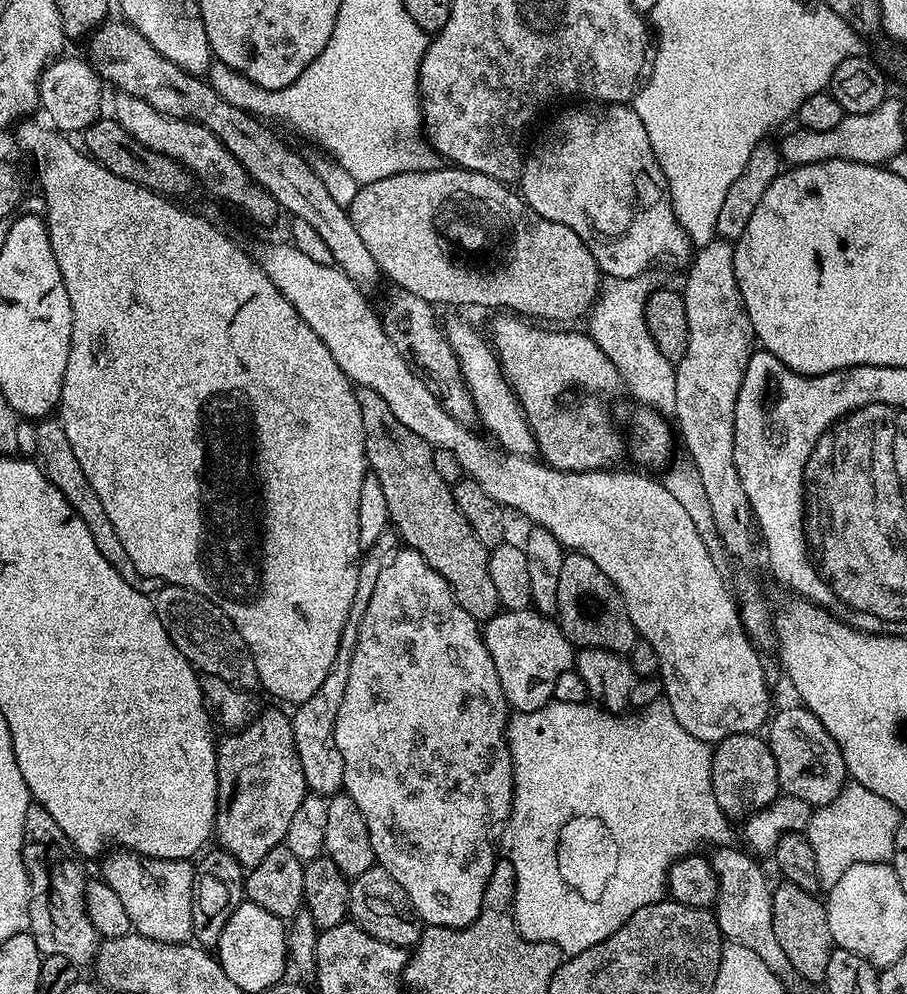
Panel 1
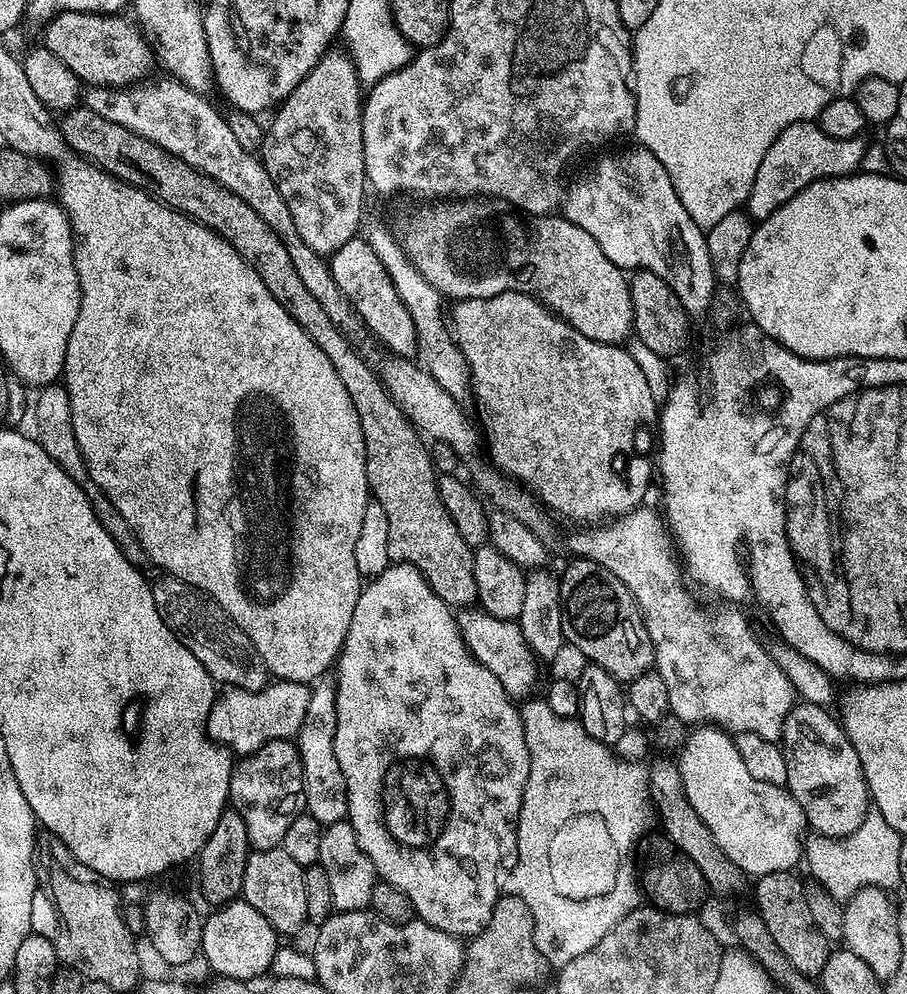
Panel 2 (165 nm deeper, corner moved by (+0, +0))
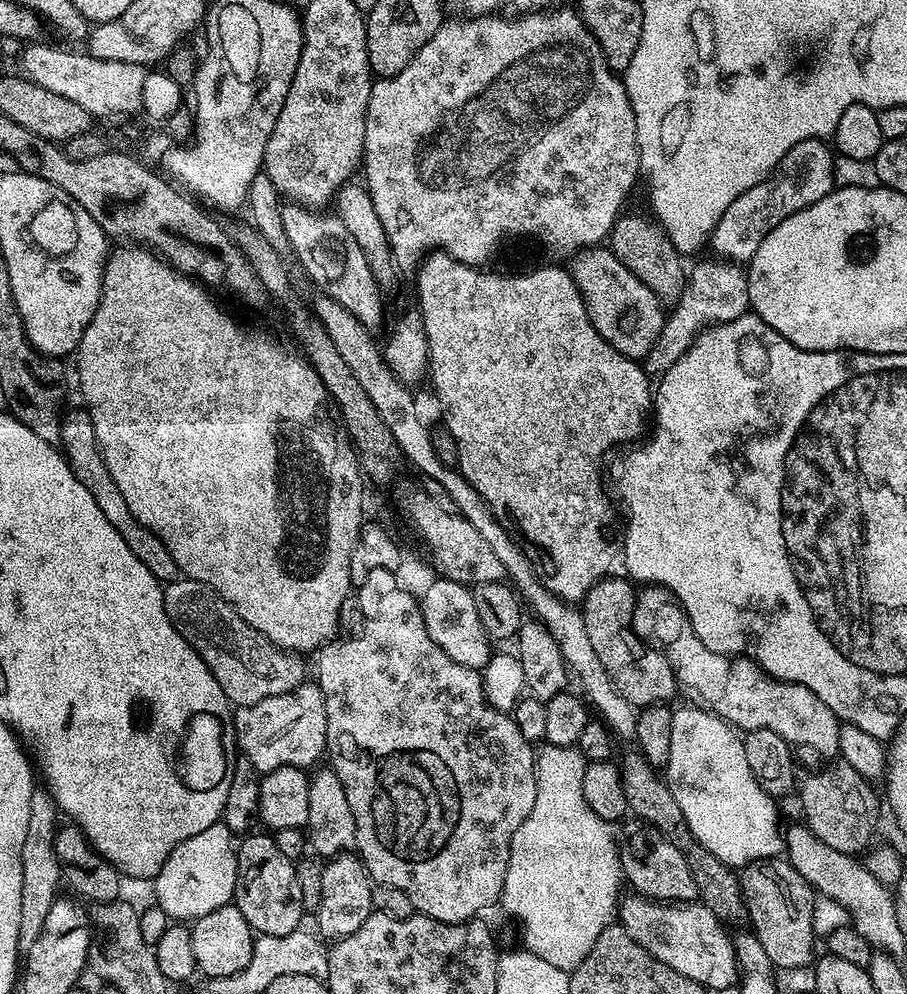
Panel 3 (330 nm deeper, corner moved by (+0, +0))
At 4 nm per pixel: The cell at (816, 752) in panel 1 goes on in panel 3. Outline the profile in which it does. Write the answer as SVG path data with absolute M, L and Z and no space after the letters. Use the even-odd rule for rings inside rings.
M828 762L825 768L812 772L808 777L801 779L798 784L798 796L800 792L800 804L804 807L803 821L808 825L813 834L832 850L838 850L847 856L856 856L864 847L867 849L873 843L872 831L876 828L876 792L873 785L854 766L843 762Z

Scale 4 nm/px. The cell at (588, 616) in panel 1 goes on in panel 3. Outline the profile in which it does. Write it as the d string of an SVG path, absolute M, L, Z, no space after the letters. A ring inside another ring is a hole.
M616 575L605 576L584 596L582 615L586 634L590 637L594 651L598 653L598 658L602 661L602 666L606 666L606 674L610 674L610 682L614 682L614 690L618 690L618 694L622 694L622 698L626 698L626 702L630 702L637 710L651 704L668 704L671 696L678 692L674 670L670 666L667 655L661 649L659 652L658 649L651 648L648 645L651 643L645 642L632 628L638 592L635 587L631 588L633 585L623 575L620 575L621 577Z

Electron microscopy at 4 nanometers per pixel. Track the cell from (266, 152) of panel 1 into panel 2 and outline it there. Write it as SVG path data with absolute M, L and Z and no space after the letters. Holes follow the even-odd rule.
M60 12L43 25L41 43L62 60L79 81L90 86L125 87L147 77L152 60L154 62L149 41L131 24L118 14Z

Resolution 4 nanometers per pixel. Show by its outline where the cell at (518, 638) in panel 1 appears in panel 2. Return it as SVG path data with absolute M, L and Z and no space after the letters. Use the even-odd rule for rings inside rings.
M479 606L461 607L455 613L455 618L458 630L462 634L466 646L471 650L472 657L482 666L486 666L486 670L490 670L490 674L494 674L494 678L498 678L498 682L502 682L502 686L508 691L509 696L527 697L531 693L528 691L531 690L532 683L536 680L538 661L530 650L526 638L522 636L519 623L514 620L494 618L494 614L485 612Z

